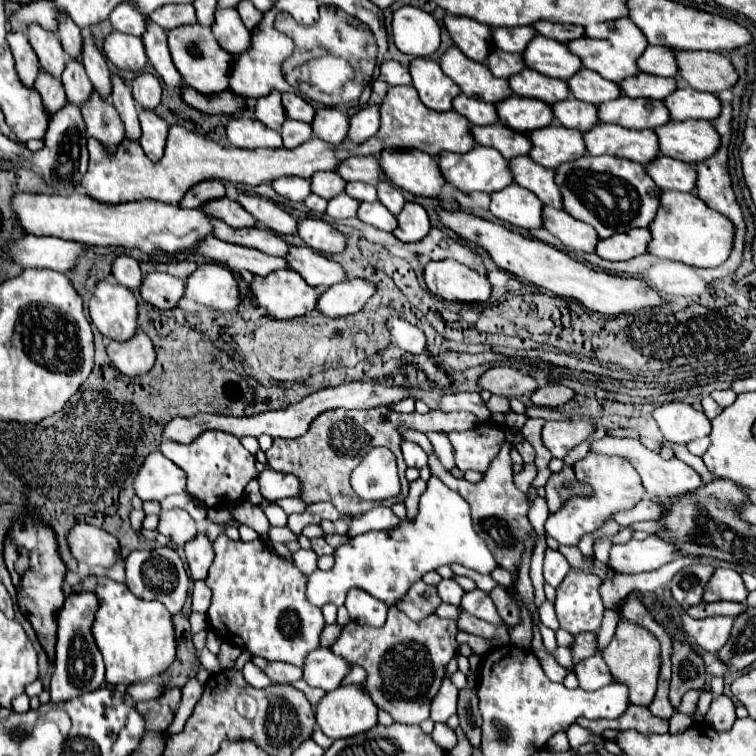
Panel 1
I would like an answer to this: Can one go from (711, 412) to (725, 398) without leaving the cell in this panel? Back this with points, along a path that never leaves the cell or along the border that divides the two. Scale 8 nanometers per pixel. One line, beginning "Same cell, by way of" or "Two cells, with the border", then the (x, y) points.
Two cells, with the border (710, 395), (723, 408)

